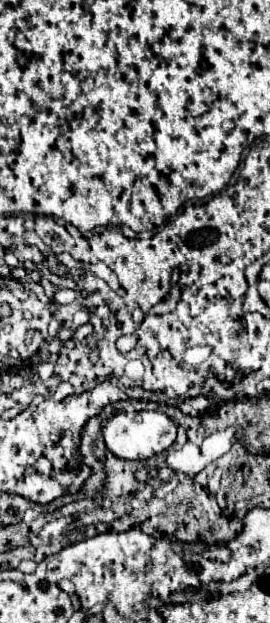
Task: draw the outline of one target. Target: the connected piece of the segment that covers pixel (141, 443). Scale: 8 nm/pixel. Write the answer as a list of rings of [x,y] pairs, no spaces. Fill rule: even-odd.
[[[123,412],[115,414],[103,428],[103,438],[107,448],[123,460],[147,460],[175,442],[177,426],[173,420],[161,412]]]

